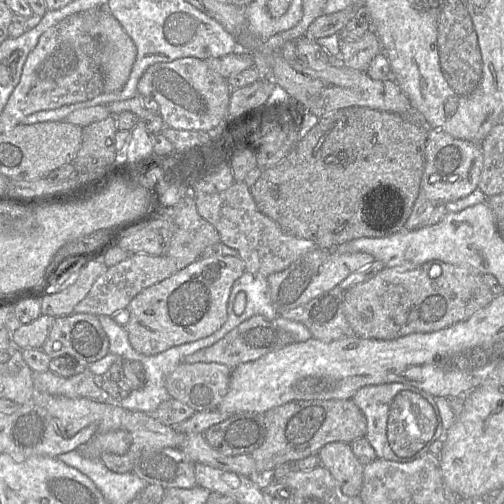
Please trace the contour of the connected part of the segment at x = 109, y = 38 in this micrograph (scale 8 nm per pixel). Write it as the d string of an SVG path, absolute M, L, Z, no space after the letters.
M93 8L97 22L90 34L99 43L99 65L102 71L104 92L123 88L131 73L137 48L130 36L107 8Z

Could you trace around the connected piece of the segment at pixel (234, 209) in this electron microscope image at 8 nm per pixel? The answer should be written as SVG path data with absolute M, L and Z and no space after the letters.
M234 182L222 192L196 195L195 203L198 213L216 228L221 242L238 251L246 271L252 274L268 277L281 272L317 247L312 240L283 231L275 221L263 214L245 182Z

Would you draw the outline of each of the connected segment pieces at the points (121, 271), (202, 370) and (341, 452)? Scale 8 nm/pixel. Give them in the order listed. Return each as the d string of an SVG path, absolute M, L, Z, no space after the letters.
M133 254L128 259L109 267L105 273L100 275L87 296L74 307L72 314L112 316L118 310L126 309L131 300L142 290L169 278L177 271L175 261L167 255Z
M181 363L166 377L165 386L172 399L186 404L195 412L217 410L228 391L231 371L219 363Z
M331 442L318 452L321 466L329 470L341 491L350 497L359 496L364 477L364 465L354 455L351 445Z

